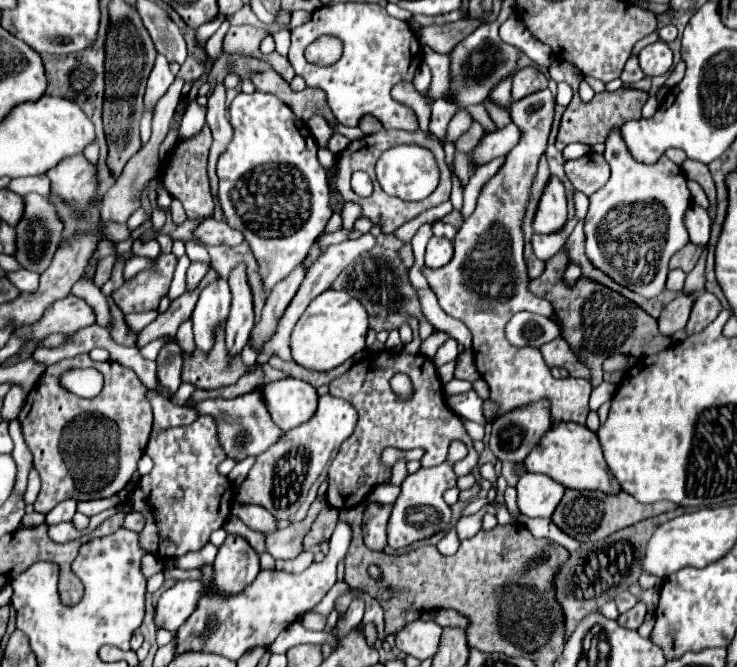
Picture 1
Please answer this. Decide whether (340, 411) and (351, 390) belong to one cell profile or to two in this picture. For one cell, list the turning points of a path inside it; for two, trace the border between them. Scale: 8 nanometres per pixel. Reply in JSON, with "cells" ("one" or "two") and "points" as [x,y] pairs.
{"cells":"two","points":[[329,394],[347,400],[358,412],[357,427],[353,435],[349,436],[349,439],[345,440],[344,444],[341,444],[338,451]]}

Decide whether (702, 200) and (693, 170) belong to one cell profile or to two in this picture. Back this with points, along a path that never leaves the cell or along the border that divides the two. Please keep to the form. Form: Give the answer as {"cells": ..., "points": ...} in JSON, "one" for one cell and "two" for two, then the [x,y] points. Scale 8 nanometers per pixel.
{"cells":"two","points":[[686,179],[694,180],[703,187],[703,190],[705,190],[705,194],[707,194],[710,200],[709,209]]}

